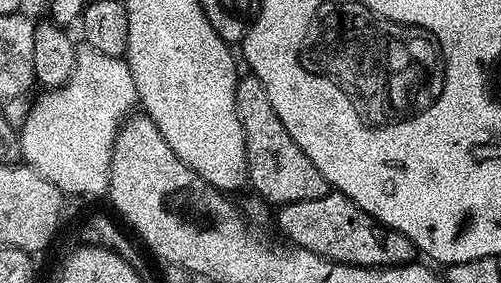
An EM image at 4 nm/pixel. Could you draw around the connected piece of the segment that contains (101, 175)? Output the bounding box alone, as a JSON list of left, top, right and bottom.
[19,48,139,196]

